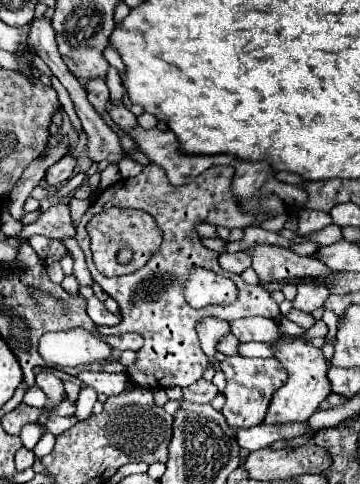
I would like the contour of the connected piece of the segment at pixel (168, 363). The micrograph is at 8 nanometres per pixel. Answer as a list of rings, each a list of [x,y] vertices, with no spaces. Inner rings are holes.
[[[147,164],[139,176],[121,180],[105,188],[87,210],[95,216],[97,212],[107,210],[111,206],[141,208],[157,220],[157,226],[163,232],[161,250],[153,254],[153,258],[143,268],[135,270],[129,276],[119,276],[119,278],[103,276],[103,286],[101,286],[111,298],[117,300],[121,308],[121,322],[113,328],[101,328],[103,334],[137,332],[145,340],[143,348],[137,352],[137,362],[129,366],[131,382],[135,382],[141,388],[145,386],[185,388],[203,378],[203,372],[209,368],[209,360],[207,360],[207,354],[201,350],[199,336],[195,332],[195,322],[199,322],[201,318],[221,316],[221,320],[231,322],[235,318],[245,318],[245,316],[267,316],[267,318],[279,316],[279,304],[273,300],[273,296],[267,290],[263,290],[261,286],[249,286],[243,282],[239,274],[221,270],[217,262],[217,254],[203,246],[195,228],[201,222],[209,222],[215,226],[225,226],[225,228],[245,228],[253,224],[253,216],[243,214],[239,204],[233,200],[233,194],[231,194],[233,174],[235,170],[231,166],[215,166],[199,174],[187,186],[175,188],[167,182],[165,172],[157,164]],[[193,268],[221,272],[221,276],[231,278],[239,288],[239,300],[229,306],[221,306],[221,310],[217,308],[213,312],[193,310],[187,304],[183,294],[183,286]]]

